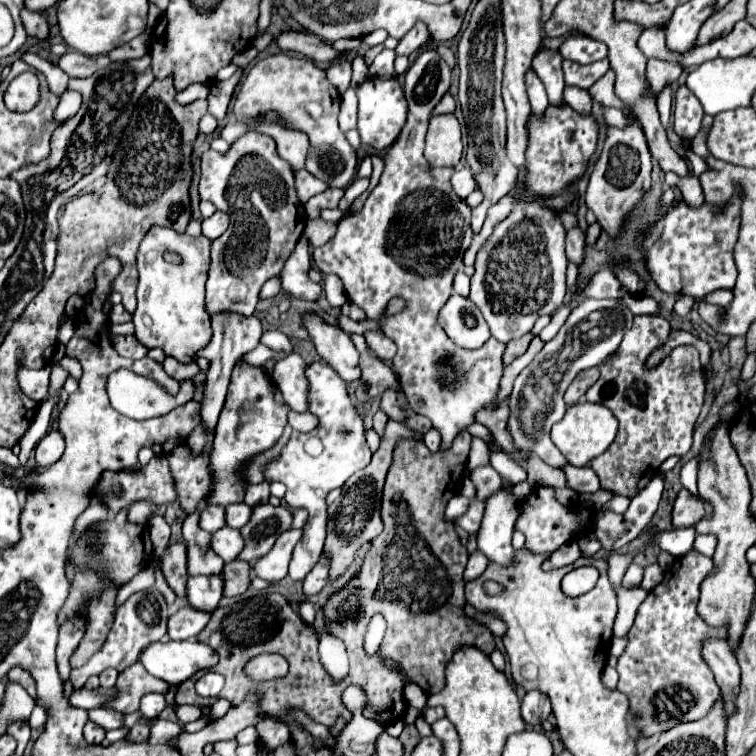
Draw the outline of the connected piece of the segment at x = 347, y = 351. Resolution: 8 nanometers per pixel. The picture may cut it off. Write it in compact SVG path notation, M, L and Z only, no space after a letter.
M306 312L302 316L302 322L304 322L304 328L308 330L320 358L328 366L332 366L342 376L342 380L346 380L346 382L358 380L360 378L358 350L354 348L350 334L328 324L316 312Z

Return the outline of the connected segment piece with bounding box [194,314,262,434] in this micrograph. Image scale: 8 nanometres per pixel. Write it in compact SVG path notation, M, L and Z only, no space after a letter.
M216 314L212 318L212 330L214 330L214 334L212 334L210 344L206 348L202 348L194 357L194 361L200 357L210 360L210 366L204 372L204 394L202 394L202 402L200 402L200 406L202 406L200 424L206 434L212 434L216 428L216 420L220 418L220 412L224 408L224 398L226 398L226 390L230 384L230 372L232 372L236 360L258 346L260 334L262 334L262 324L256 316L242 318L238 314Z

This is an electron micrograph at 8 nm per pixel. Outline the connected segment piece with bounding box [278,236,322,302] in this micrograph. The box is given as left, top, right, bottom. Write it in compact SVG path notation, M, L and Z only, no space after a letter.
M302 236L294 254L288 258L286 266L278 276L282 292L288 296L292 294L294 298L300 298L300 300L316 302L322 292L318 284L310 282L308 270L310 270L310 242L306 236Z

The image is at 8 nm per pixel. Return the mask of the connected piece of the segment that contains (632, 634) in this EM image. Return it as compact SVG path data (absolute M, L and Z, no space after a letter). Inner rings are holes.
M688 552L682 558L676 558L674 564L664 572L664 580L648 592L648 598L642 602L636 614L636 622L628 632L628 646L618 658L618 690L630 698L630 714L640 714L636 718L636 728L640 736L662 734L676 724L692 722L704 718L716 698L720 698L720 688L704 664L700 644L708 636L728 640L728 626L710 628L700 618L696 606L700 596L700 584L712 572L712 558L706 558L698 552ZM668 688L686 688L694 696L694 704L688 704L686 710L672 710L666 704L672 704Z

